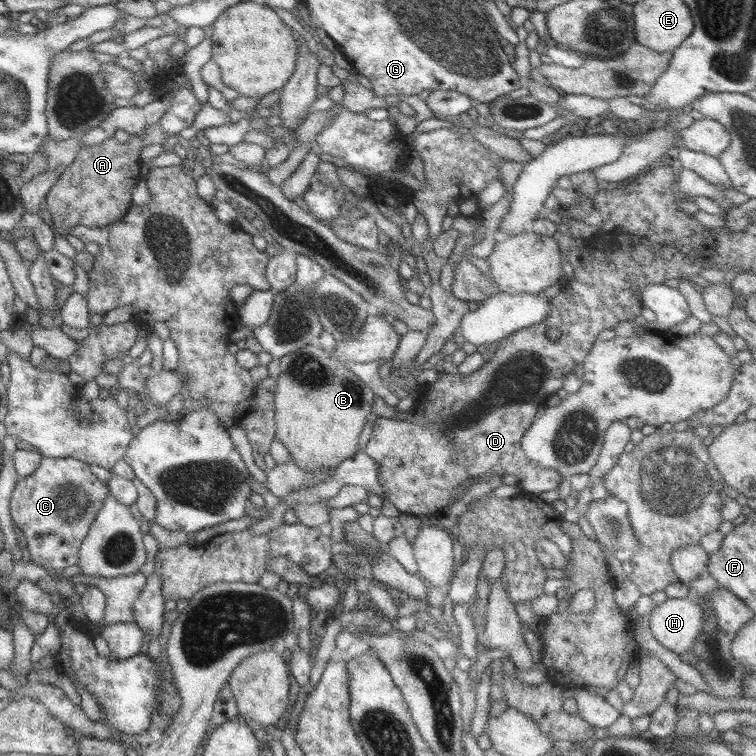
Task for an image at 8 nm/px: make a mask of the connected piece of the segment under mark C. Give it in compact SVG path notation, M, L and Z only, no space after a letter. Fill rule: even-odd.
M41 457L38 468L30 476L17 478L9 500L9 516L25 544L24 557L52 572L77 564L78 547L107 496L106 486L83 462Z

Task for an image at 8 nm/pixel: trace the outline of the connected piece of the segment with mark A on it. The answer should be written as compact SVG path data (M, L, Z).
M153 124L138 136L129 135L129 140L117 142L115 138L107 138L97 145L83 145L72 163L61 171L61 177L49 187L45 195L45 219L59 236L69 238L67 230L73 226L101 228L123 219L131 206L131 191L136 182L142 178L139 153L143 146L160 144L165 135L157 124Z

